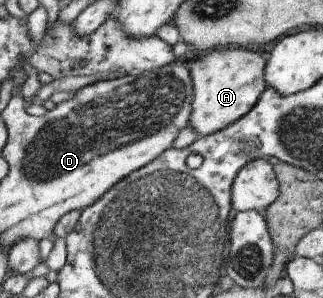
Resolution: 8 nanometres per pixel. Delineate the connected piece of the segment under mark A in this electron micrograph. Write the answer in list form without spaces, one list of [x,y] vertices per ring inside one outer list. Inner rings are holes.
[[[247,48],[215,49],[190,64],[194,78],[195,101],[191,125],[197,135],[207,137],[245,117],[262,99],[267,85],[267,53]]]

